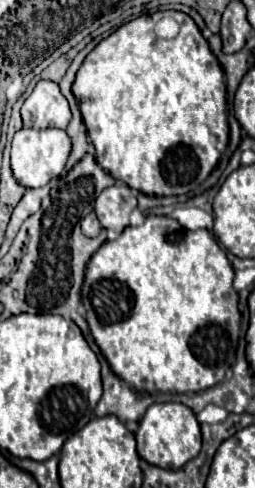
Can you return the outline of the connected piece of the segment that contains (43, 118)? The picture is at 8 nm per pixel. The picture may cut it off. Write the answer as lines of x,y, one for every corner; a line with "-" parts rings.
39,80
21,106
21,118
23,124
31,128
67,128
71,110
59,84
53,80

